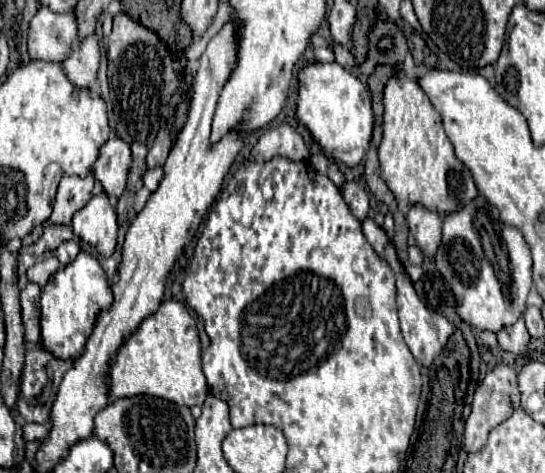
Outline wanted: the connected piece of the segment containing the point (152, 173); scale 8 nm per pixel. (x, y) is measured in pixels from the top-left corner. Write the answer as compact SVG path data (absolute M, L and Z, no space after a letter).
M156 167L156 169L148 169L142 181L146 183L146 187L148 187L150 191L156 191L156 189L158 189L158 185L160 185L160 181L162 181L162 177L164 177L162 167Z

